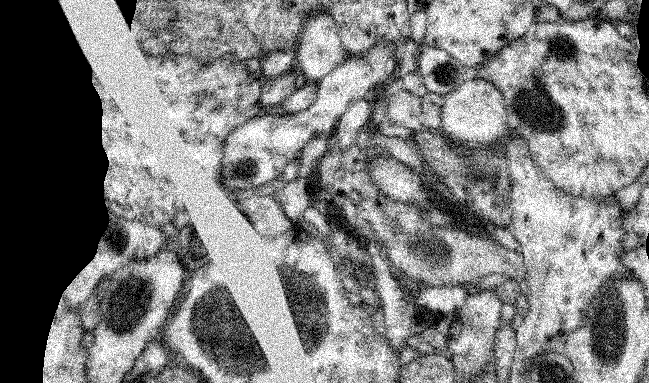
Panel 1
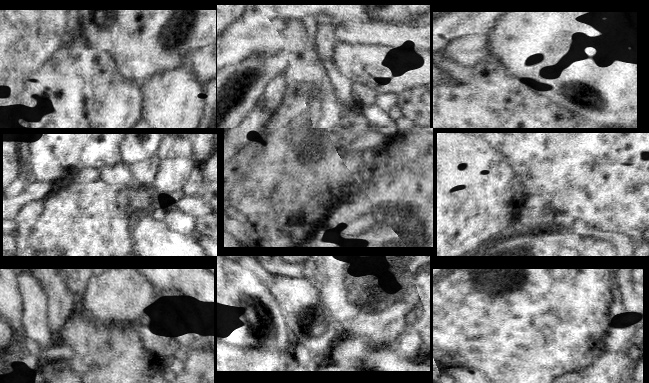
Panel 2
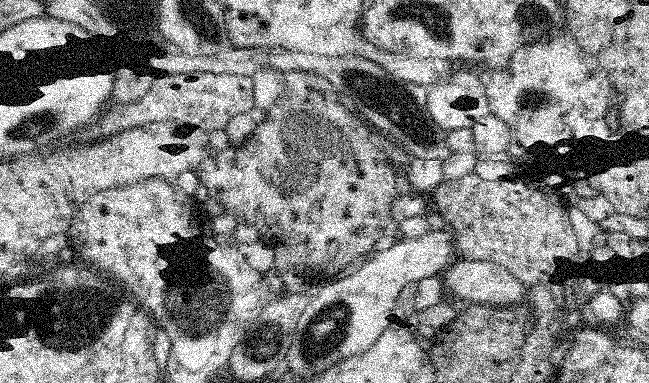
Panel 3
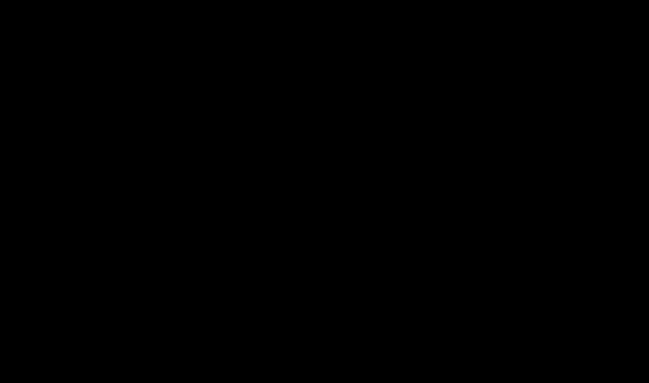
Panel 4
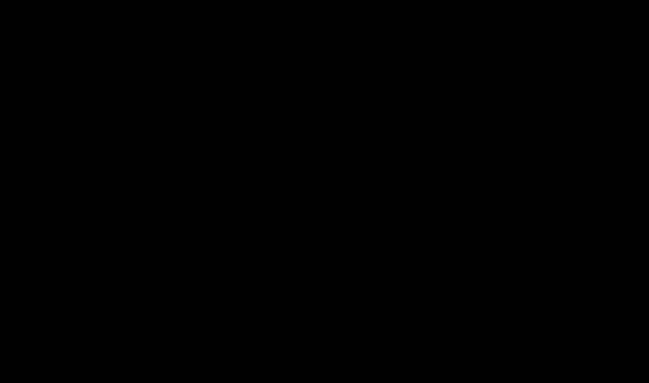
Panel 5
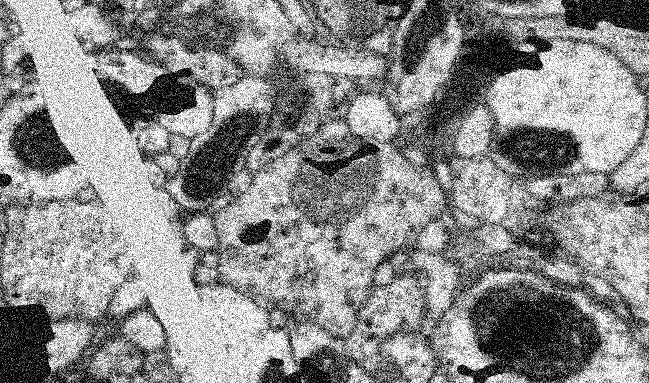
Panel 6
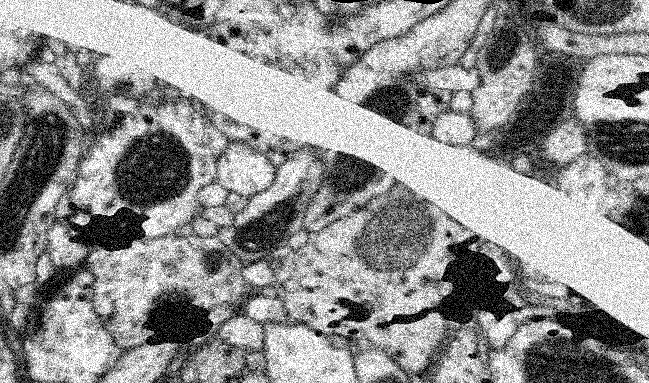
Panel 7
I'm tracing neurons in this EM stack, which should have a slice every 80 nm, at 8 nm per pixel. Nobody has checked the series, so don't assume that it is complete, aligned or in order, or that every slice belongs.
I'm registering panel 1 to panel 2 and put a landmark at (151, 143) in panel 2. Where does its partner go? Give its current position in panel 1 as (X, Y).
(440, 84)

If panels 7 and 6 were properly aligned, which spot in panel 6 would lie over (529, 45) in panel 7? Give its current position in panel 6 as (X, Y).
(456, 23)

